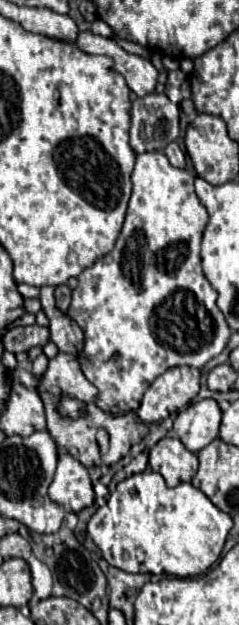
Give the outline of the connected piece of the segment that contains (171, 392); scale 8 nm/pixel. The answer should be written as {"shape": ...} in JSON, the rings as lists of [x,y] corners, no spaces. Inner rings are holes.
{"shape":[[[186,365],[168,369],[160,375],[146,391],[144,401],[138,409],[140,421],[160,421],[170,415],[170,405],[176,405],[176,411],[186,407],[200,389],[200,371]]]}

